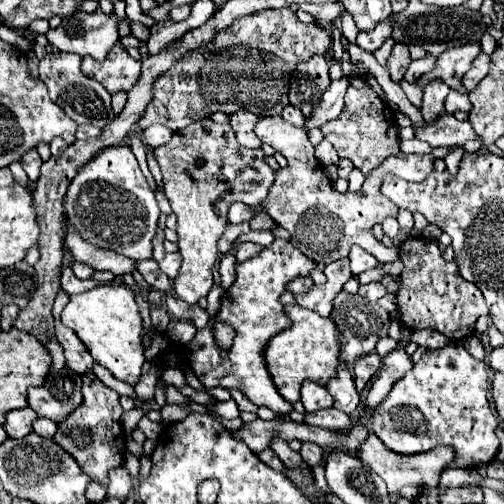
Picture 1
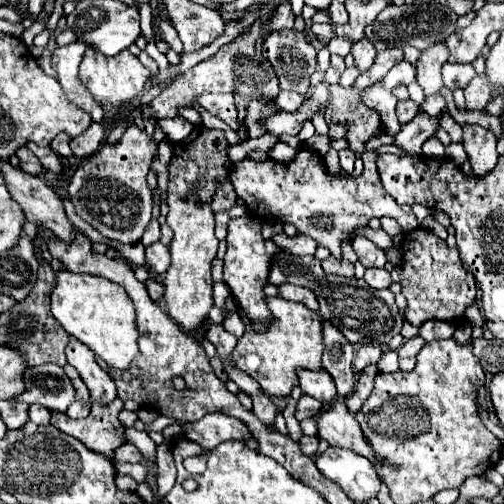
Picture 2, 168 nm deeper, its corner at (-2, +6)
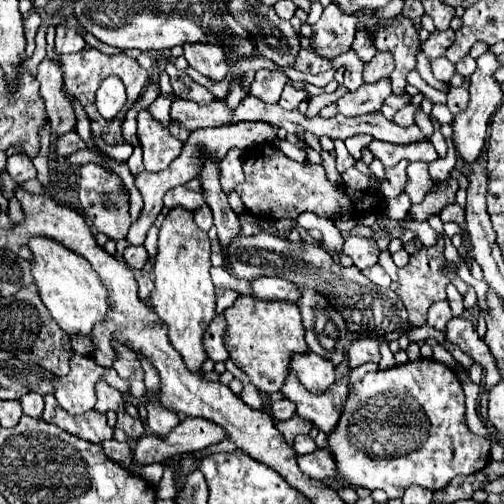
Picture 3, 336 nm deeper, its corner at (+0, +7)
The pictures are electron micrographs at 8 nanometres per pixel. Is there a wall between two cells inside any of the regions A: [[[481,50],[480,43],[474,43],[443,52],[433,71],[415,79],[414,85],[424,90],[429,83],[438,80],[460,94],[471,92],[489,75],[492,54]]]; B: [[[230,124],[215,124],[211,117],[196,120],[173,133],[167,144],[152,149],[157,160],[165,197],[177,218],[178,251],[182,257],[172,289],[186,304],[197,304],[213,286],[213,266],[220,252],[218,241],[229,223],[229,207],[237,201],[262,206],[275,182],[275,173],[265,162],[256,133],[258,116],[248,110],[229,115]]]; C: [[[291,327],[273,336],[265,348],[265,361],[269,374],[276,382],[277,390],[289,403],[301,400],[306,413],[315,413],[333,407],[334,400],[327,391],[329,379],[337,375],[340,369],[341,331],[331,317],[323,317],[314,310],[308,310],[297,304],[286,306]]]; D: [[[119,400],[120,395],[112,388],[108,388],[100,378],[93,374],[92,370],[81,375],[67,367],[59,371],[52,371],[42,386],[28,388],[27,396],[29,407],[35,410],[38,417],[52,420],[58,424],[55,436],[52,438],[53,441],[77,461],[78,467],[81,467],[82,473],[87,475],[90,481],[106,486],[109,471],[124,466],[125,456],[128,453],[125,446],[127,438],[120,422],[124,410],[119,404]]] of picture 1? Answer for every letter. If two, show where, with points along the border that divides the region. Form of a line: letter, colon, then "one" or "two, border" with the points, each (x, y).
A: two, border (481, 52), (472, 60), (470, 68), (462, 76), (461, 82), (467, 92)
B: two, border (230, 124), (237, 141), (241, 145), (260, 149)
C: two, border (325, 386), (316, 381), (306, 380), (299, 388), (300, 399)
D: two, border (82, 375), (82, 400), (58, 425)

